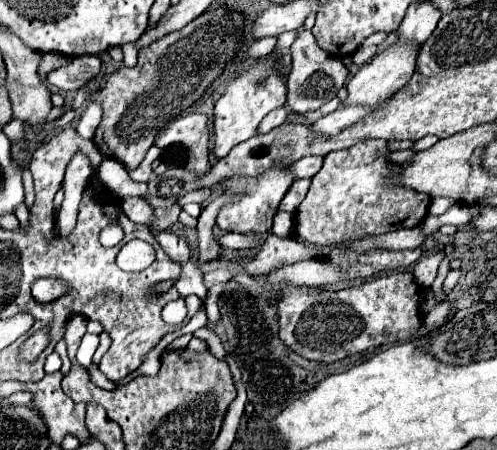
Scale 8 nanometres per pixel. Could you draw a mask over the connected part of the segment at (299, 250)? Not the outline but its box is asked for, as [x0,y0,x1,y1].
[242,235,316,275]

